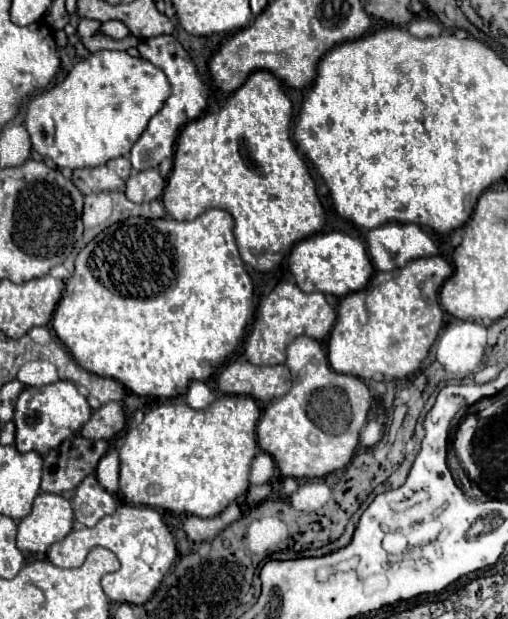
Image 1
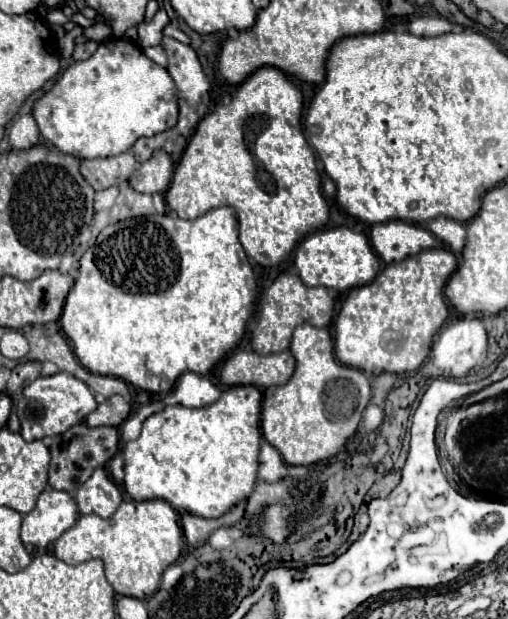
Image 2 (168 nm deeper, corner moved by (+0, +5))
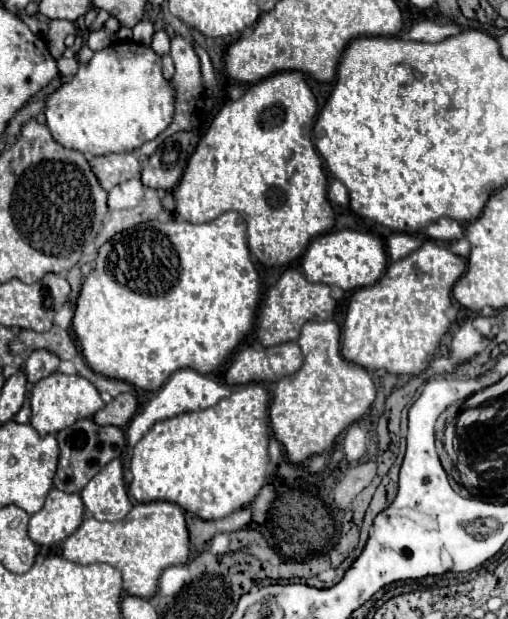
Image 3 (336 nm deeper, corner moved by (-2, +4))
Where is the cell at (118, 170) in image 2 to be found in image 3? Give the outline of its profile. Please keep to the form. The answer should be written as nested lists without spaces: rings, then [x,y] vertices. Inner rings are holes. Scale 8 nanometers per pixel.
[[[107,154],[95,156],[89,160],[91,170],[95,172],[99,184],[109,192],[113,186],[139,178],[141,162],[133,154]]]

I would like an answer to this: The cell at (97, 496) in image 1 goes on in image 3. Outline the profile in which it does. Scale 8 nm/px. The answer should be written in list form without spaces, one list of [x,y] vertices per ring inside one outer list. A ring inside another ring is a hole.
[[[111,460],[83,490],[81,500],[85,504],[85,510],[95,520],[105,522],[119,522],[127,516],[131,510],[131,502],[125,490],[121,462]]]

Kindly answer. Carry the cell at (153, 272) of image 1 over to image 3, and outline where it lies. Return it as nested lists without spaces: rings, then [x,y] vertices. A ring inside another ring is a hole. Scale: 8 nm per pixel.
[[[225,212],[205,224],[149,220],[115,234],[99,248],[95,268],[83,280],[71,326],[95,372],[157,392],[181,368],[209,374],[221,366],[253,328],[257,302],[259,276],[249,256],[245,220],[239,212]],[[167,238],[177,256],[167,252]]]

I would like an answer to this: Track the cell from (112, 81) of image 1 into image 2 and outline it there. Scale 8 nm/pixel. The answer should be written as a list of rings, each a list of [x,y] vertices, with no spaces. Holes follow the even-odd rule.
[[[123,39],[101,41],[89,59],[75,61],[33,107],[41,137],[79,159],[125,153],[137,139],[171,129],[177,115],[177,89],[167,69]]]

